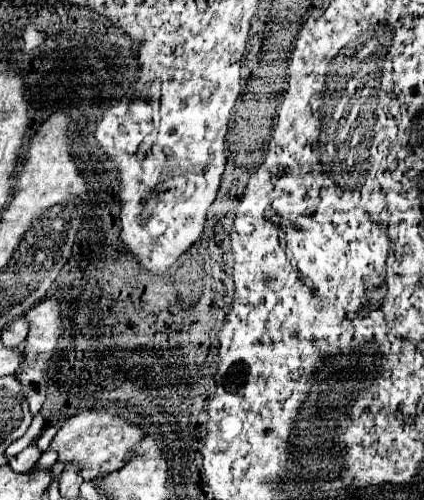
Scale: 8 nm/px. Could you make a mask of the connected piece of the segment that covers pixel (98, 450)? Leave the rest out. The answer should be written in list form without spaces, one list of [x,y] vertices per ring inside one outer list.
[[[86,409],[62,423],[48,449],[54,449],[58,453],[58,461],[66,465],[76,465],[80,469],[82,479],[90,481],[96,475],[112,473],[114,469],[126,465],[126,461],[130,459],[130,449],[142,439],[144,439],[142,427],[128,425],[124,419],[112,415],[106,409],[100,411]]]

